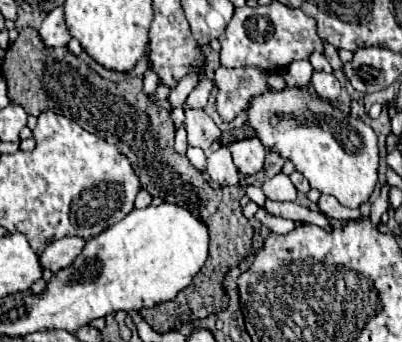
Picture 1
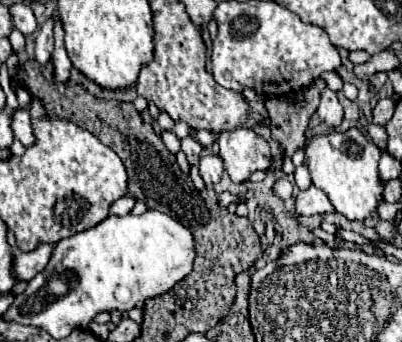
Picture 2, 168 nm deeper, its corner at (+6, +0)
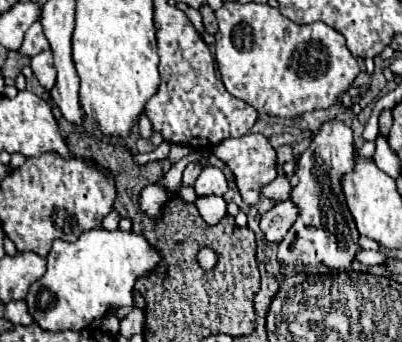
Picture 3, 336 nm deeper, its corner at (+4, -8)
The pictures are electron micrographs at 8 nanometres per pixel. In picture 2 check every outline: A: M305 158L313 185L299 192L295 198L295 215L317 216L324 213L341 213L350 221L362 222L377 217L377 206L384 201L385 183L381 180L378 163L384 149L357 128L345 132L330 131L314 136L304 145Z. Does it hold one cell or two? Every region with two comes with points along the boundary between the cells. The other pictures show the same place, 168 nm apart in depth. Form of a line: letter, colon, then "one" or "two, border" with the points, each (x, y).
A: two, border (313, 185), (316, 185), (328, 197), (328, 201), (336, 211)

